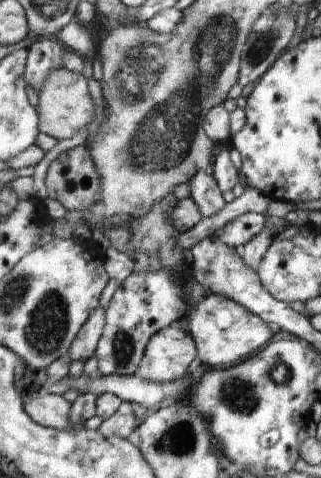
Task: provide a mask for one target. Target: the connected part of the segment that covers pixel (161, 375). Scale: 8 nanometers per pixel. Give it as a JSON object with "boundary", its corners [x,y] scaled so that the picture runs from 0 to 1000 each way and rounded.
{"boundary":[[[586,661],[502,688],[464,718],[430,785],[492,801],[583,791],[607,749],[611,718],[586,690]]]}

